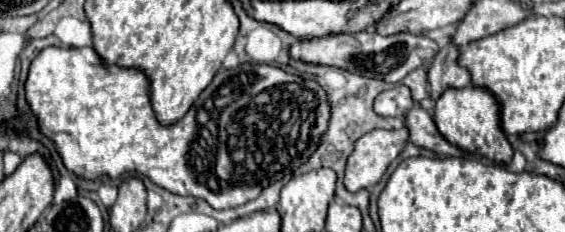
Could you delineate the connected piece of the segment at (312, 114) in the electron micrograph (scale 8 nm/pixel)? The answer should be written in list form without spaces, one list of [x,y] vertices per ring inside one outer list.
[[[51,46],[41,50],[31,62],[25,94],[31,110],[39,118],[43,134],[55,142],[67,170],[83,178],[97,178],[101,174],[119,178],[125,172],[137,172],[149,176],[157,186],[173,194],[203,198],[215,210],[247,204],[255,200],[263,188],[303,166],[319,148],[331,114],[327,92],[317,80],[285,72],[279,66],[245,62],[231,70],[221,68],[189,112],[175,124],[163,126],[157,122],[151,106],[147,74],[139,68],[105,66],[91,46]]]

